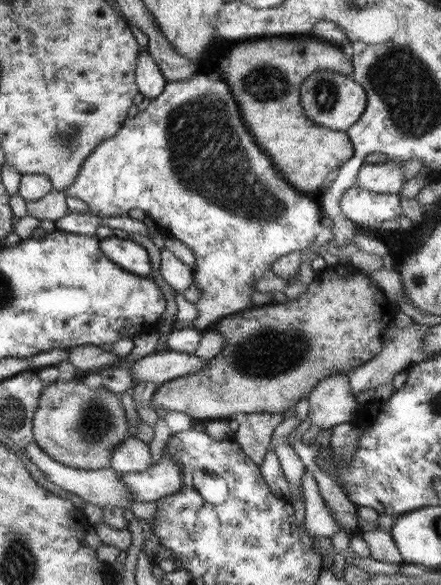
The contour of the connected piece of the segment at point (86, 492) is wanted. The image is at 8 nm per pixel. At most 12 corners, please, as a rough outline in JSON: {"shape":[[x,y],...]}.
{"shape":[[36,443],[25,448],[47,481],[100,507],[128,509],[130,491],[111,467],[73,468]]}

